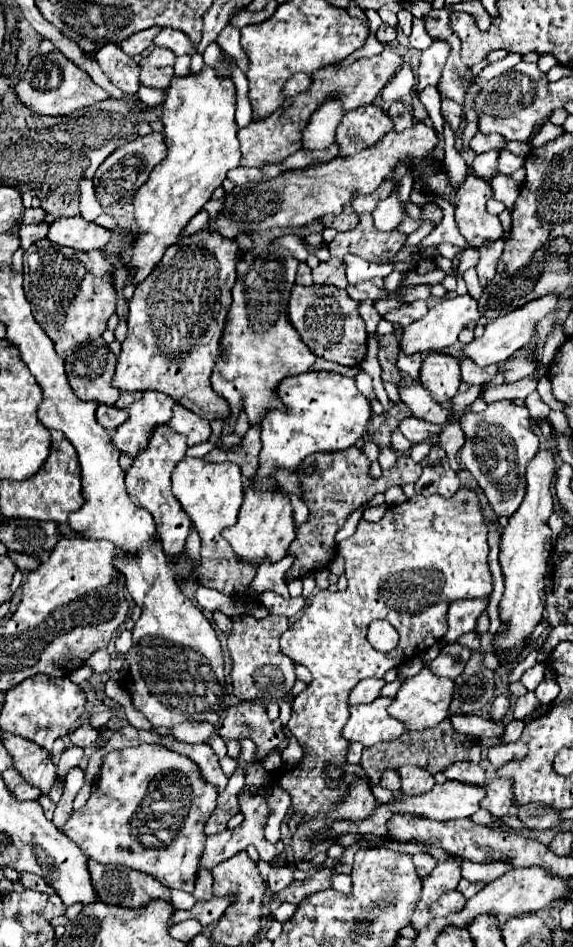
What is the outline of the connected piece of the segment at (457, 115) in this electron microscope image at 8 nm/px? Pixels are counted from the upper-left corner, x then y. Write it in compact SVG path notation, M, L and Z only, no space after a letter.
M441 99L441 113L451 123L453 131L457 131L459 123L463 121L461 119L461 105L455 103L455 101L451 101L451 99Z

